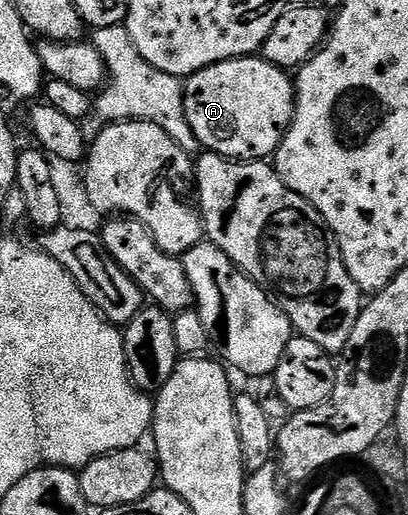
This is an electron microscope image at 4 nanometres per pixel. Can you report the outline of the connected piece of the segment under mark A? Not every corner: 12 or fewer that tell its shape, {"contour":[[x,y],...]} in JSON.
{"contour":[[262,56],[186,79],[200,147],[267,160],[295,115],[292,75]]}

